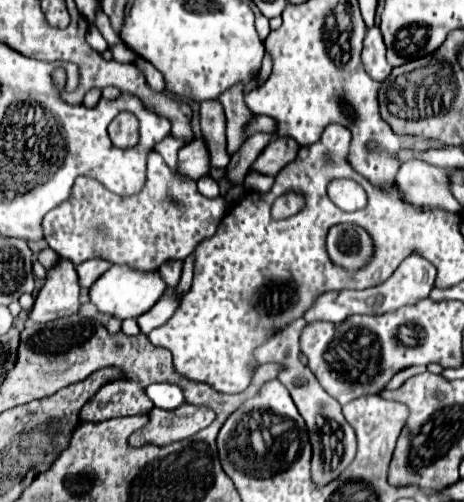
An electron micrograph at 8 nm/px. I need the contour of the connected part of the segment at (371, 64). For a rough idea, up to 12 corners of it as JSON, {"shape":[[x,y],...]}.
{"shape":[[372,26],[364,38],[362,64],[382,82],[390,74],[380,28]]}

